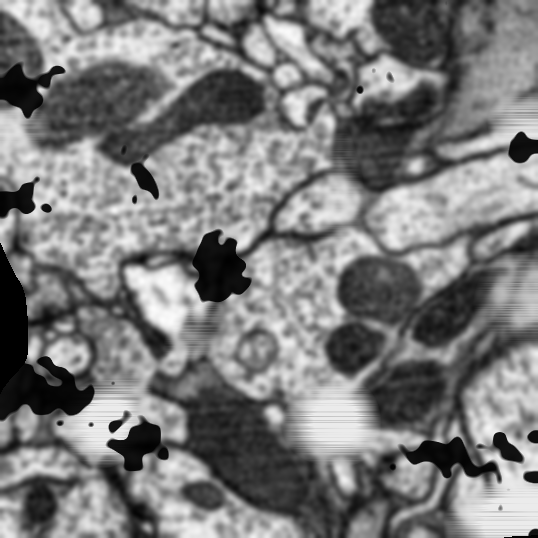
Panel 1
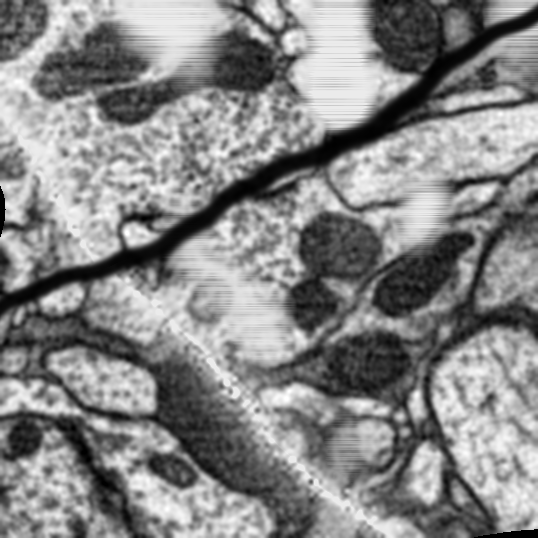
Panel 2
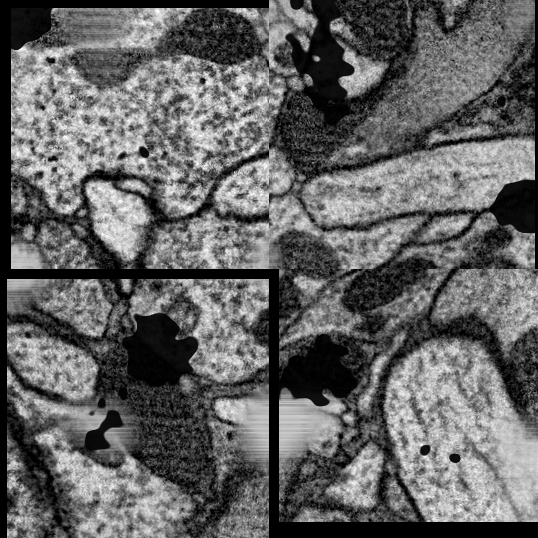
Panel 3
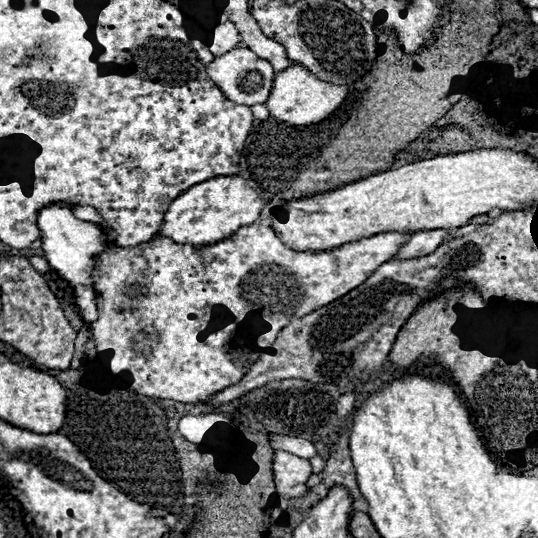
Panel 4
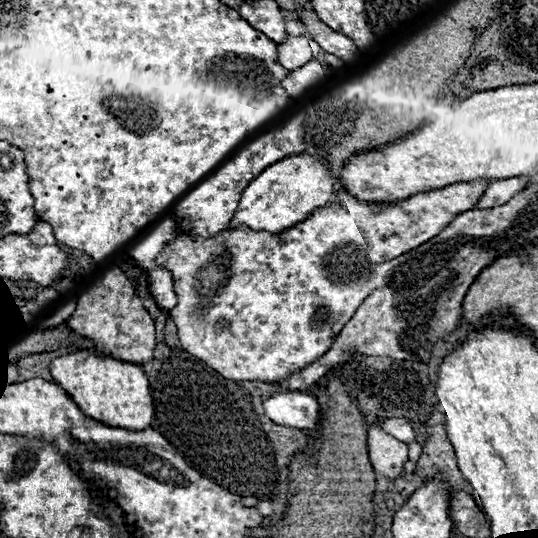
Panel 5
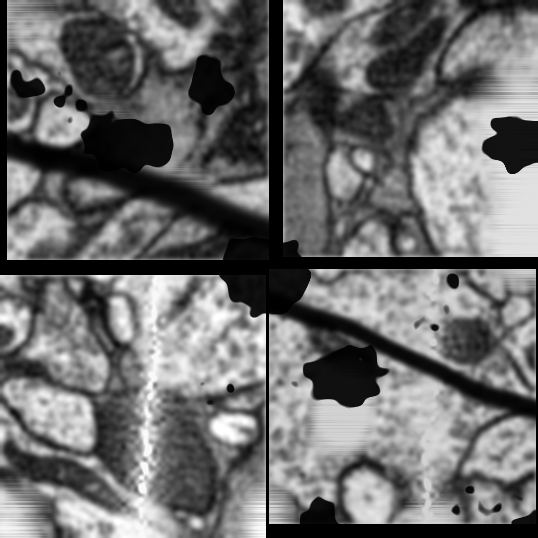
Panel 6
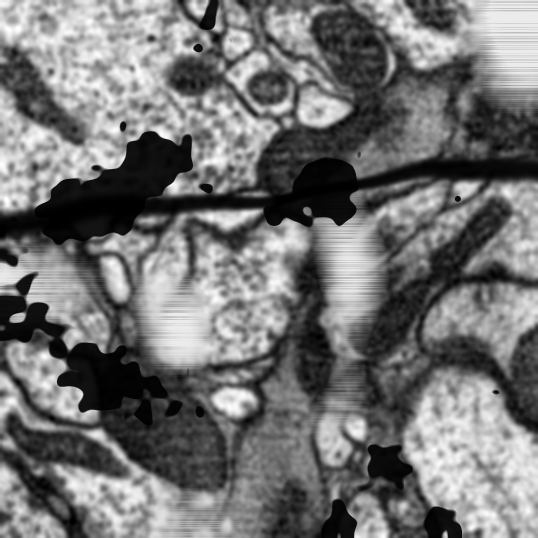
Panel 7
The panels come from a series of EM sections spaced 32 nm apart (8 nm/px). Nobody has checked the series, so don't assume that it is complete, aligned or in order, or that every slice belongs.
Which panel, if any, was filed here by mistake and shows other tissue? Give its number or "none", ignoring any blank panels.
none

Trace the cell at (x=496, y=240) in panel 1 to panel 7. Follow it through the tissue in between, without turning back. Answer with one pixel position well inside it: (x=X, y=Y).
(x=465, y=187)

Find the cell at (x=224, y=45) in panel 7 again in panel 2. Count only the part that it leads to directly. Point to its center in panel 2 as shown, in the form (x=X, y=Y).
(x=295, y=40)

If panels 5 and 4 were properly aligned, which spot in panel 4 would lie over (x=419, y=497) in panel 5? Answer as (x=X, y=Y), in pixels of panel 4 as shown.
(x=316, y=513)

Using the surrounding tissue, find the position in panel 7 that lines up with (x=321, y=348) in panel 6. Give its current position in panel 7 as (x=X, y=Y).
(x=35, y=115)

